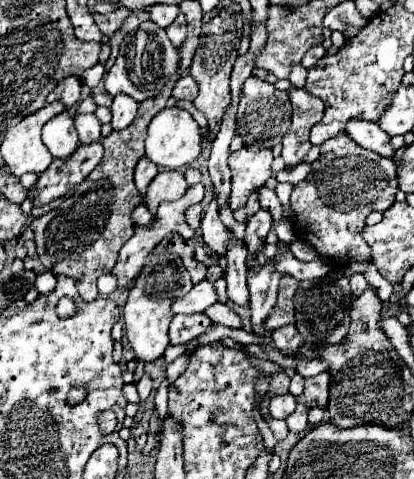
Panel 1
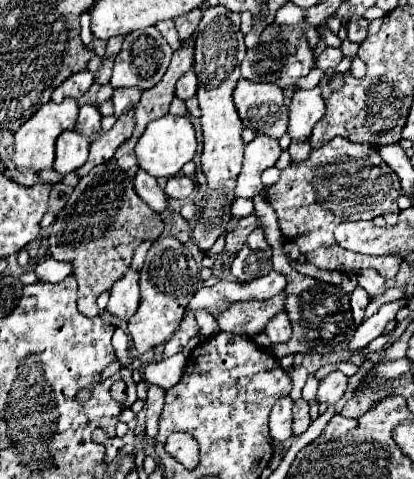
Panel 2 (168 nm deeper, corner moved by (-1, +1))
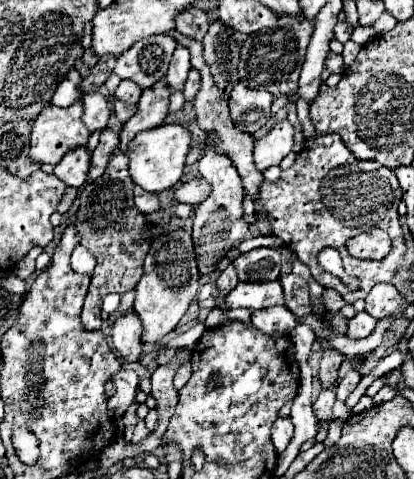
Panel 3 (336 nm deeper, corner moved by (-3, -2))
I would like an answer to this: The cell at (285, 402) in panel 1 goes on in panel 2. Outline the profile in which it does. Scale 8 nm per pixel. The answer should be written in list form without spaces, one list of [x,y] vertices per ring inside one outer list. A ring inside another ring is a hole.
[[[282,397],[276,401],[270,413],[270,435],[276,443],[284,443],[292,437],[292,405],[290,397]]]

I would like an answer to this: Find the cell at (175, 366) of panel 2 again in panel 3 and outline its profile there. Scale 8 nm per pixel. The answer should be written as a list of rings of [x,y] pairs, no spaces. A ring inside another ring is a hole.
[[[186,362],[186,364],[182,364],[182,366],[178,368],[176,376],[174,376],[174,388],[176,388],[176,390],[180,390],[180,388],[190,380],[190,374],[192,374],[190,364],[188,364],[188,362]]]

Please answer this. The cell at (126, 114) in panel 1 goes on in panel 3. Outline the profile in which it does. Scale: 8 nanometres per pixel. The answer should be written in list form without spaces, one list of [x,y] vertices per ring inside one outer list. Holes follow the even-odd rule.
[[[122,80],[120,86],[116,88],[116,94],[114,94],[114,96],[116,96],[118,100],[122,100],[122,102],[136,104],[138,98],[140,98],[140,94],[142,94],[142,90],[140,90],[138,86],[134,86],[134,82],[130,82],[130,80]]]

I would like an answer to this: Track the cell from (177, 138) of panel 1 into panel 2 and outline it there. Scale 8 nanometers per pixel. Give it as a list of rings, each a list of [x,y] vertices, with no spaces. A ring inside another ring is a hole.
[[[168,113],[168,115],[158,117],[148,123],[148,127],[142,133],[140,141],[136,143],[134,151],[136,151],[136,159],[138,159],[140,169],[144,169],[148,175],[152,175],[156,179],[160,179],[160,177],[170,179],[182,169],[184,163],[192,161],[192,157],[196,153],[194,127],[188,117],[174,117]]]

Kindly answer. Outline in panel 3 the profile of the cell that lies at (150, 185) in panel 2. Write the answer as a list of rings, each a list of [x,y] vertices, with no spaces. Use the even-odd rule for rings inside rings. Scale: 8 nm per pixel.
[[[140,186],[134,188],[134,202],[142,214],[152,214],[160,210],[160,198],[154,192],[146,192]]]

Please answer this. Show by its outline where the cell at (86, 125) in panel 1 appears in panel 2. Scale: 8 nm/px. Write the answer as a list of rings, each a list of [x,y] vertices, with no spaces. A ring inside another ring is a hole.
[[[82,105],[80,115],[78,115],[78,123],[76,123],[76,131],[80,135],[86,135],[92,139],[92,135],[100,131],[100,119],[102,119],[102,115],[96,105]]]

